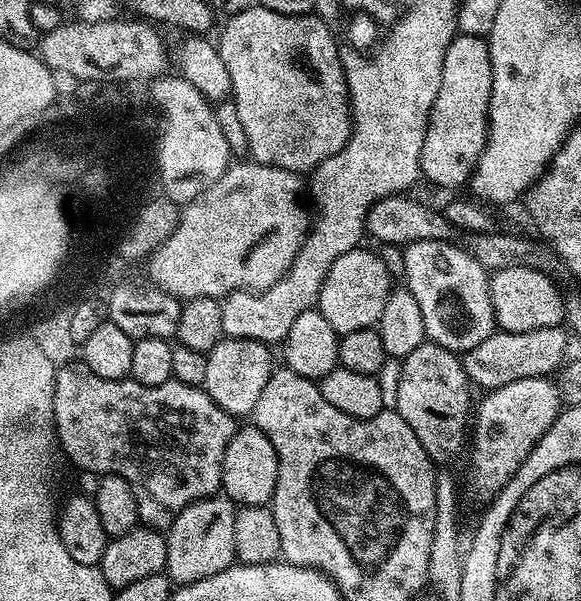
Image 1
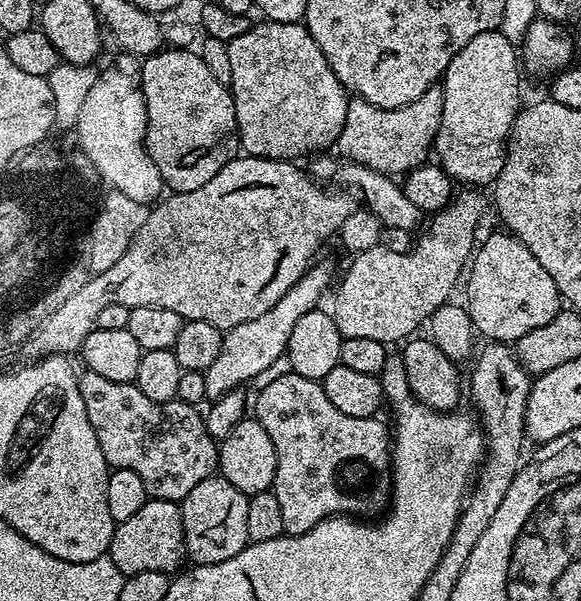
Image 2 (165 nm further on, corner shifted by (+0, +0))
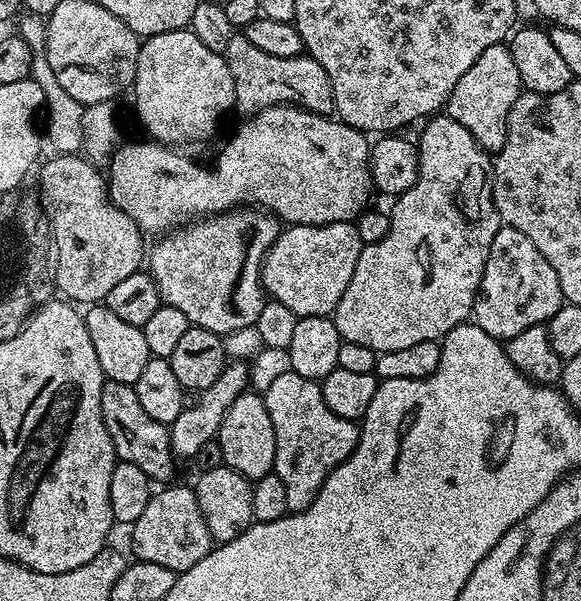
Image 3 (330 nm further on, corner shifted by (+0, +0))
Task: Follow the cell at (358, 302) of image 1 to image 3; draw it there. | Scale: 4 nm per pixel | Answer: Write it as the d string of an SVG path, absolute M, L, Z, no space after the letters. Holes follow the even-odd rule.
M437 114L424 126L424 133L418 139L418 182L406 194L395 197L396 205L390 208L390 234L382 242L366 244L358 254L358 266L354 266L350 286L346 286L334 313L341 341L359 342L377 354L406 350L406 346L418 342L443 341L454 326L465 323L473 315L490 242L494 242L494 234L502 227L492 193L493 157L452 116Z

